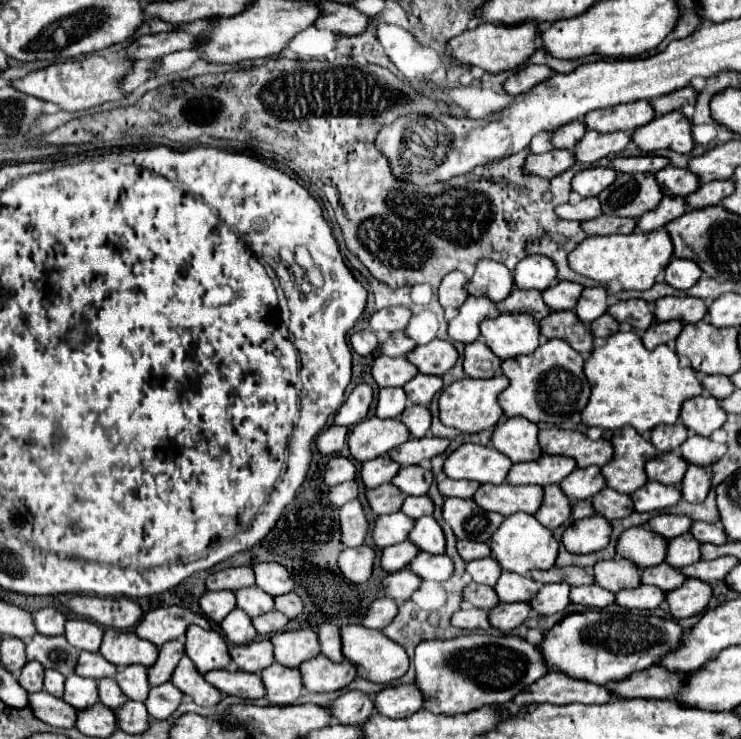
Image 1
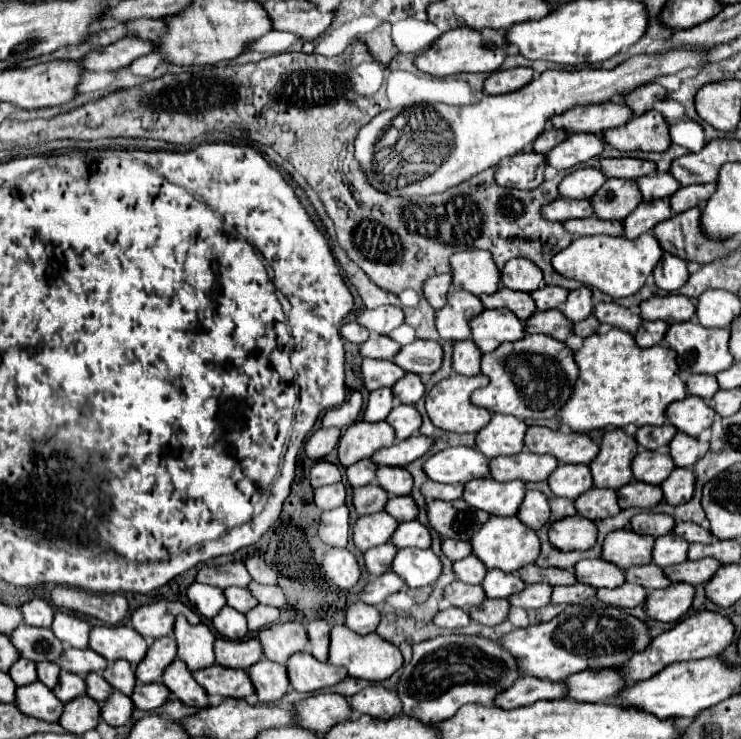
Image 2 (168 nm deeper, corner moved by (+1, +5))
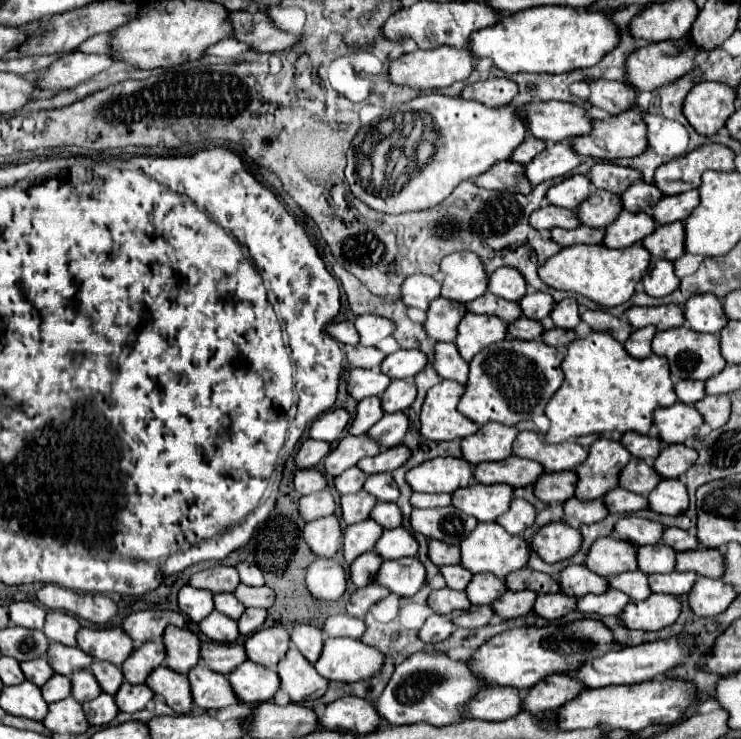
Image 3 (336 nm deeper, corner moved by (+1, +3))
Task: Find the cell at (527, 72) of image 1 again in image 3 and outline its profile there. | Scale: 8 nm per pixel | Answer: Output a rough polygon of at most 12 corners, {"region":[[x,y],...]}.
{"region":[[510,78],[468,84],[462,98],[506,106],[518,96]]}

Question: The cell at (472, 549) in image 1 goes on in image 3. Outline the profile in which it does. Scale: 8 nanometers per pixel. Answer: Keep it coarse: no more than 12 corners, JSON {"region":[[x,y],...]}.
{"region":[[430,540],[428,556],[436,566],[460,564],[460,548]]}

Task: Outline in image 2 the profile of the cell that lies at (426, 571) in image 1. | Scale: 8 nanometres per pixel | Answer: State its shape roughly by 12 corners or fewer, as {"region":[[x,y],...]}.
{"region":[[404,548],[392,570],[408,588],[436,582],[442,564],[432,550]]}

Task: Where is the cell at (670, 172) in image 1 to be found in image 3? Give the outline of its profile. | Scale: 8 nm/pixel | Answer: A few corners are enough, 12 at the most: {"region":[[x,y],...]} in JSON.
{"region":[[644,180],[624,194],[624,210],[652,212],[664,194]]}

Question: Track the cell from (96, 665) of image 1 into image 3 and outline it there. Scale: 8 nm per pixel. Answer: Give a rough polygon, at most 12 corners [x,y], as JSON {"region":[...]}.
{"region":[[52,642],[48,662],[54,672],[72,676],[94,658],[80,648]]}

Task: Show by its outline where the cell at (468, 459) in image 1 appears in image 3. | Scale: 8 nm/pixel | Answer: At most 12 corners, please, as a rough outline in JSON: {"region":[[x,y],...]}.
{"region":[[432,458],[406,474],[416,492],[454,492],[474,480],[464,458]]}

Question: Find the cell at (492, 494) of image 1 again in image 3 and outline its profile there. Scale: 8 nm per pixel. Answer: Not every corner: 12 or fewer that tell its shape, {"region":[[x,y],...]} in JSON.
{"region":[[472,484],[452,504],[494,522],[510,510],[514,488]]}

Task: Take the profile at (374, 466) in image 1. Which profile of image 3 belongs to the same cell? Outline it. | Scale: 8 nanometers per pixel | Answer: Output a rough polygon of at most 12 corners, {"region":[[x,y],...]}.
{"region":[[358,466],[334,478],[340,494],[352,494],[364,486],[366,474]]}

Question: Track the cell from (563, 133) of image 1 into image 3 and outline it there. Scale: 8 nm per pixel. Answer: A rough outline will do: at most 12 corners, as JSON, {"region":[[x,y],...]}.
{"region":[[526,138],[512,160],[528,164],[546,148],[544,140]]}

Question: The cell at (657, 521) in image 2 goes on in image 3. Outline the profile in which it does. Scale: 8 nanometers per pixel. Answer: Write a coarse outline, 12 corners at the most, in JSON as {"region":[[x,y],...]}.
{"region":[[620,518],[614,536],[634,546],[662,540],[664,524]]}

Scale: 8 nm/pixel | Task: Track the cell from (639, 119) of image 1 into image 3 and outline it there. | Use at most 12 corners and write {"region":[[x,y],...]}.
{"region":[[528,102],[528,130],[548,142],[586,136],[592,118],[572,102]]}

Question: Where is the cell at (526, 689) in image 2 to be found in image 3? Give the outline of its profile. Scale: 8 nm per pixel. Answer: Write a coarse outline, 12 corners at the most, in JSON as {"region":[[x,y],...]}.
{"region":[[486,686],[464,718],[508,720],[522,712],[522,692]]}

